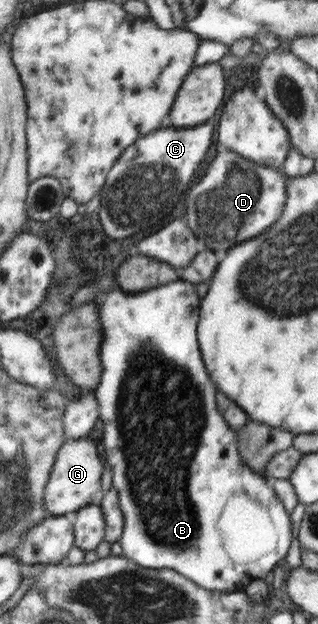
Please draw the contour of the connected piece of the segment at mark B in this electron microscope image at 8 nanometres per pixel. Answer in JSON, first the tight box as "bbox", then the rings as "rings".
{"bbox":[88,279,292,593],"rings":[[[177,279],[143,292],[126,293],[118,287],[98,288],[94,292],[94,297],[88,296],[98,307],[100,327],[103,328],[103,341],[100,342],[99,349],[102,373],[93,395],[98,401],[99,419],[104,424],[102,451],[104,451],[104,461],[108,463],[112,471],[111,489],[118,496],[119,505],[123,511],[123,533],[119,539],[121,555],[126,559],[131,559],[142,568],[179,572],[184,578],[192,580],[192,583],[208,591],[220,591],[220,593],[243,591],[252,579],[262,579],[268,571],[276,567],[280,559],[286,557],[290,541],[292,541],[292,527],[290,527],[288,511],[282,509],[283,503],[275,496],[274,489],[269,486],[269,480],[252,470],[252,467],[240,458],[236,431],[230,429],[218,410],[218,403],[214,397],[214,385],[206,375],[206,369],[200,359],[201,352],[198,351],[198,295],[194,293],[194,285]]]}

